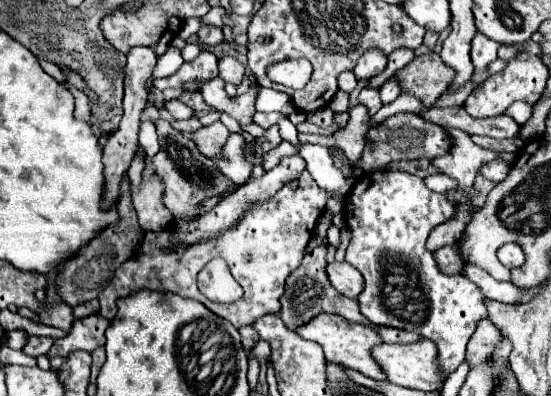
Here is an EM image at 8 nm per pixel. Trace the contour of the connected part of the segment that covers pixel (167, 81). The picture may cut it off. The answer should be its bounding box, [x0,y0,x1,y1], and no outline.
[154,49,218,89]

